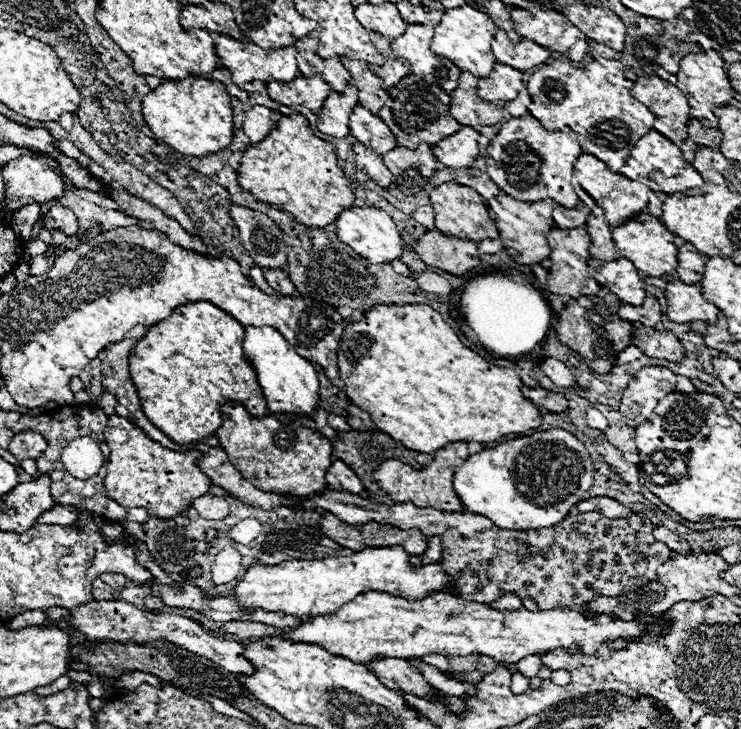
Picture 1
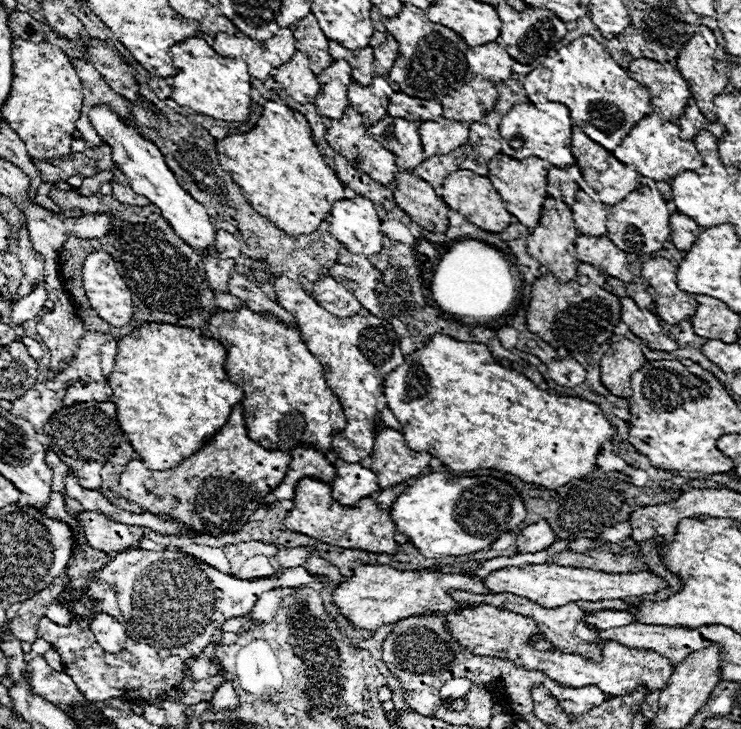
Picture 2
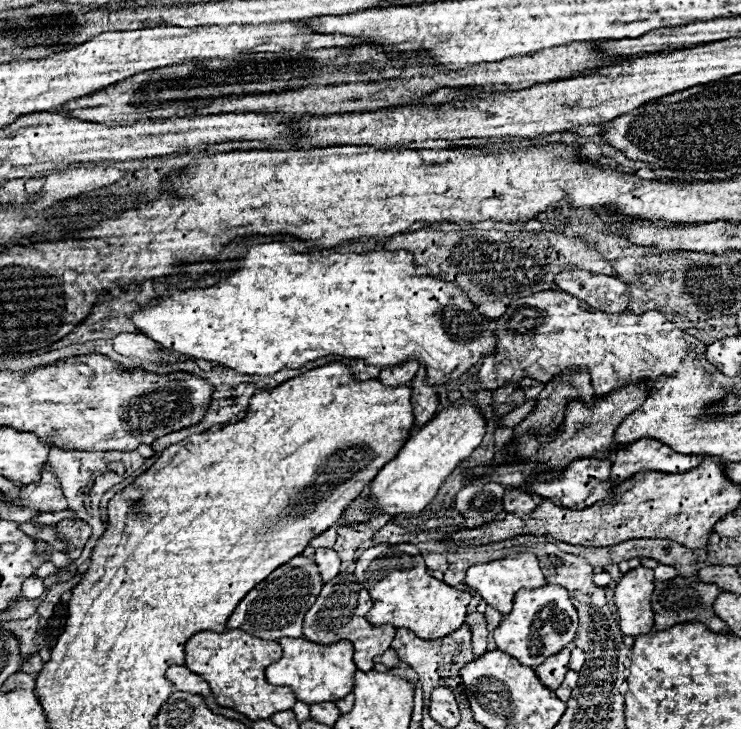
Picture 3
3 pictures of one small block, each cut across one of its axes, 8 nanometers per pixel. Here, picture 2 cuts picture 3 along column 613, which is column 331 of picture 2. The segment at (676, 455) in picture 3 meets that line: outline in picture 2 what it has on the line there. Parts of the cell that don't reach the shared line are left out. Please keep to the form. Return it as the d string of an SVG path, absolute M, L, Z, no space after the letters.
M308 446L294 448L292 462L290 462L290 468L288 468L282 484L278 484L278 488L274 492L270 492L270 496L262 498L260 508L270 508L278 500L292 502L296 482L300 482L302 478L314 478L314 480L322 480L322 482L330 484L330 480L334 480L334 466L322 452L318 452L314 448L308 448Z

